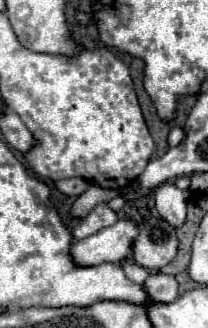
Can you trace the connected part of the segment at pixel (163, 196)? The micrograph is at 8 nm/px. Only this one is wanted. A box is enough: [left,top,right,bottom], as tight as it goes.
[153,183,189,227]

